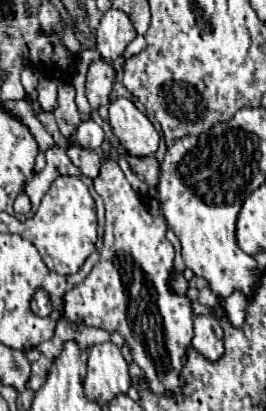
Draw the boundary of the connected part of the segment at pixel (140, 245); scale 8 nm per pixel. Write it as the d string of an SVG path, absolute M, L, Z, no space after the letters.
M107 159L101 165L101 173L95 177L95 191L101 195L105 203L105 241L101 247L101 259L93 267L93 271L79 283L77 287L65 293L65 317L75 323L85 323L93 327L103 327L109 333L119 331L127 345L133 349L133 361L143 369L143 375L149 387L155 393L177 393L181 389L181 367L183 353L191 345L193 339L193 313L191 301L187 297L179 297L171 291L171 273L173 273L173 245L167 241L165 217L153 217L143 205L141 197L133 191L117 161Z

